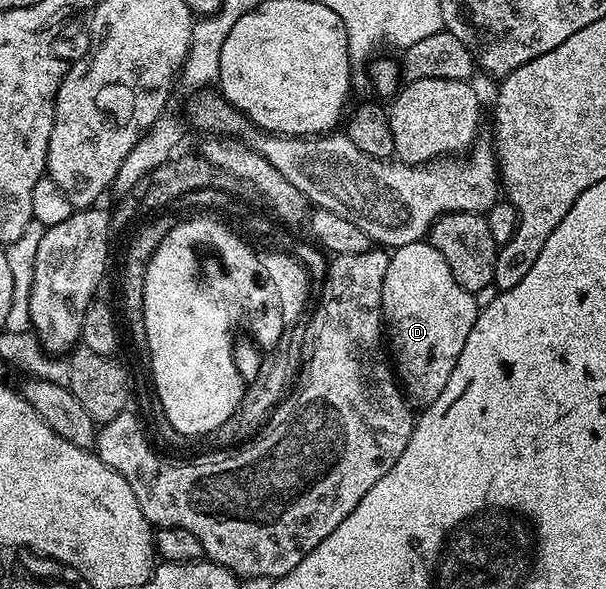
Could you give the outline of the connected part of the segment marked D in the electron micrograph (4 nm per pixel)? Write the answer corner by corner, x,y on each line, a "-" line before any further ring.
421,240
395,247
389,253
380,312
394,373
409,403
416,408
434,404
446,388
458,356
462,356
470,328
474,328
476,296
456,283
442,252

